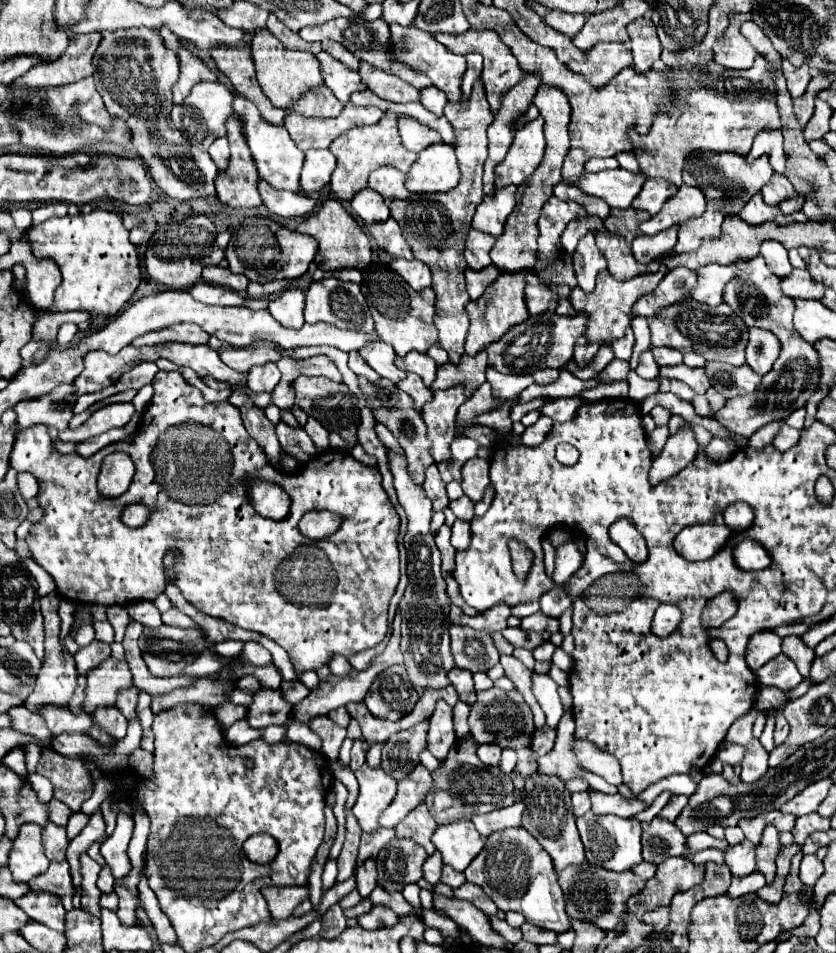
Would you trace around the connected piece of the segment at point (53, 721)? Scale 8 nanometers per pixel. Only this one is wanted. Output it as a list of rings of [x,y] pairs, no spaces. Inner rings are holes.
[[[44,704],[40,710],[46,726],[58,736],[62,732],[86,732],[92,726],[92,716],[86,712],[72,714],[68,706]]]

